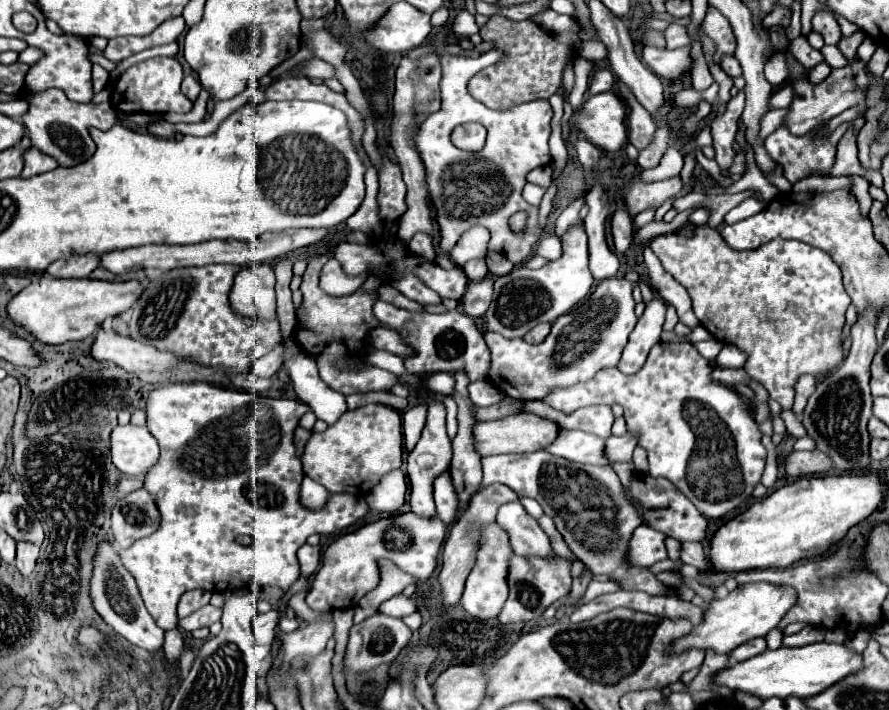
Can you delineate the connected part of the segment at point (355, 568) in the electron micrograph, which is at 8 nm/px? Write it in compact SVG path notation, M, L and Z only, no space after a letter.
M401 513L383 517L371 525L363 525L351 533L335 539L323 553L323 561L319 571L313 575L311 589L307 593L307 605L313 611L333 611L339 607L351 609L379 585L379 567L377 559L399 559L399 567L417 577L419 581L427 581L433 569L437 567L437 553L445 539L445 525L439 517L423 519L415 513Z

